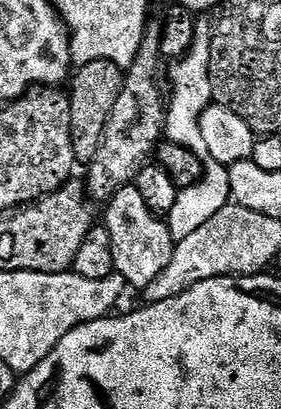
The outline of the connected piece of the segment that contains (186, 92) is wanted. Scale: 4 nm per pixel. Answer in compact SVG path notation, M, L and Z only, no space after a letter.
M203 22L196 25L196 36L193 40L193 47L190 48L188 54L178 59L169 70L169 84L173 92L170 91L166 137L181 147L185 147L193 154L204 161L205 172L197 186L189 189L180 189L177 193L175 206L167 215L167 223L172 234L172 238L177 243L183 241L192 234L195 234L199 227L209 222L221 209L225 208L231 200L231 182L229 176L229 168L218 162L217 160L208 159L209 151L207 150L207 142L204 141L201 118L209 105L214 101L213 87L211 86L210 76L210 58L211 58L211 42L213 41L213 33L210 25Z

